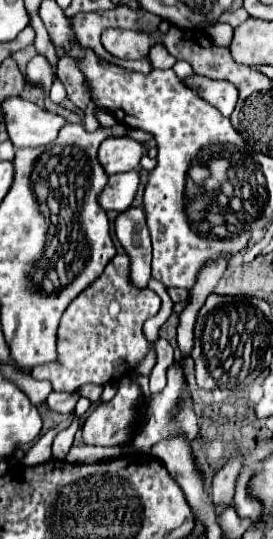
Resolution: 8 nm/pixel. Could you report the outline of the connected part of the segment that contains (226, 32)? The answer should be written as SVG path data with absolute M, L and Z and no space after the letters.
M215 24L213 28L207 30L207 36L213 40L213 44L217 46L229 46L231 38L233 38L233 28L229 24Z

